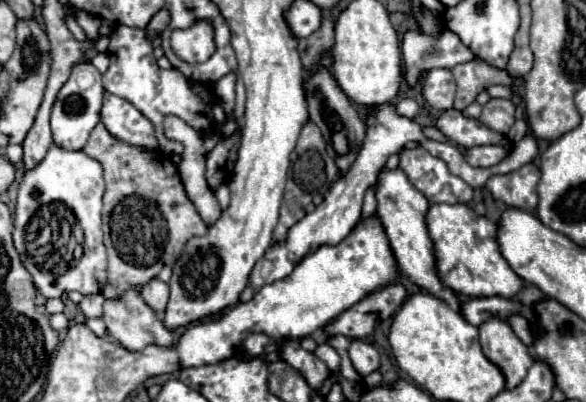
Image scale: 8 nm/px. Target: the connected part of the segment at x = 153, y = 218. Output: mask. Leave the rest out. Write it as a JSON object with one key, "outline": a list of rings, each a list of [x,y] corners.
{"outline":[[[98,123],[92,131],[86,147],[82,149],[88,157],[100,161],[104,167],[104,181],[106,181],[106,193],[104,193],[104,209],[102,209],[102,221],[104,221],[104,245],[108,249],[108,283],[102,289],[104,299],[116,299],[120,293],[126,293],[128,289],[144,287],[152,277],[156,277],[162,269],[162,265],[174,265],[174,261],[180,257],[180,249],[198,235],[204,235],[208,231],[208,225],[204,225],[202,217],[196,213],[196,207],[188,199],[178,169],[172,163],[170,155],[162,151],[140,151],[138,147],[132,147],[124,141],[118,141],[108,133],[108,129]]]}

